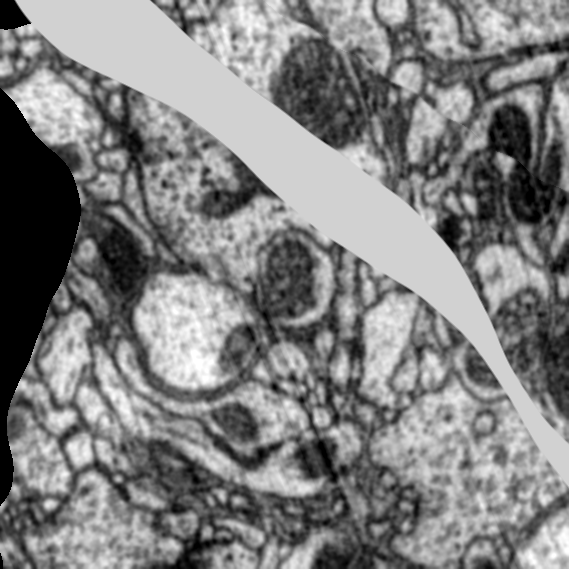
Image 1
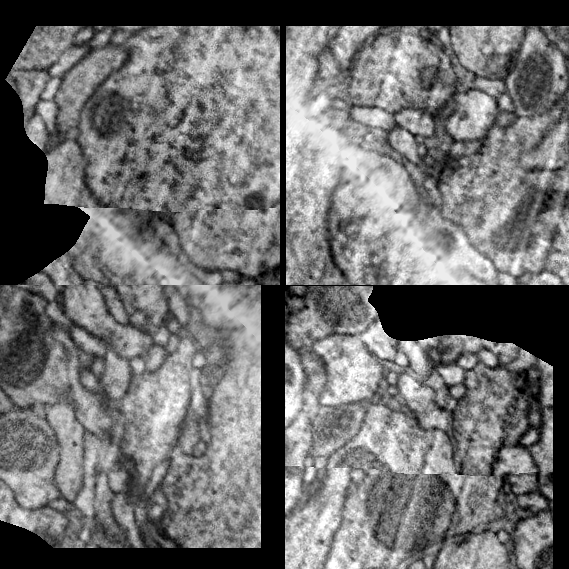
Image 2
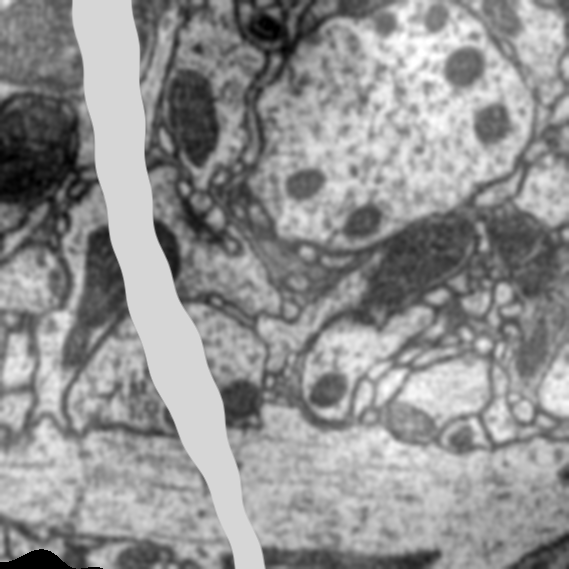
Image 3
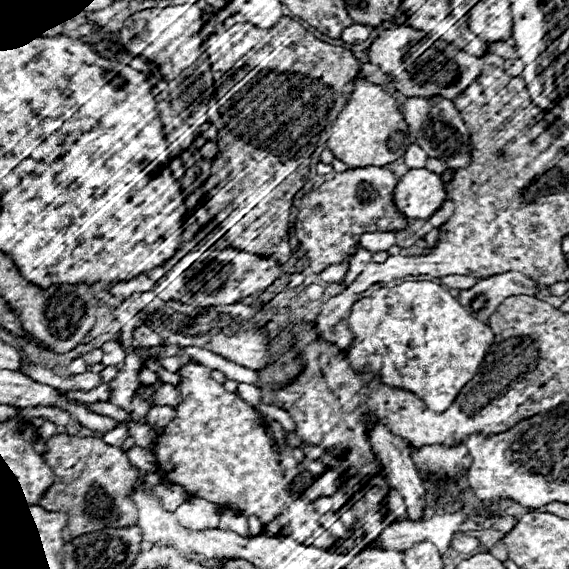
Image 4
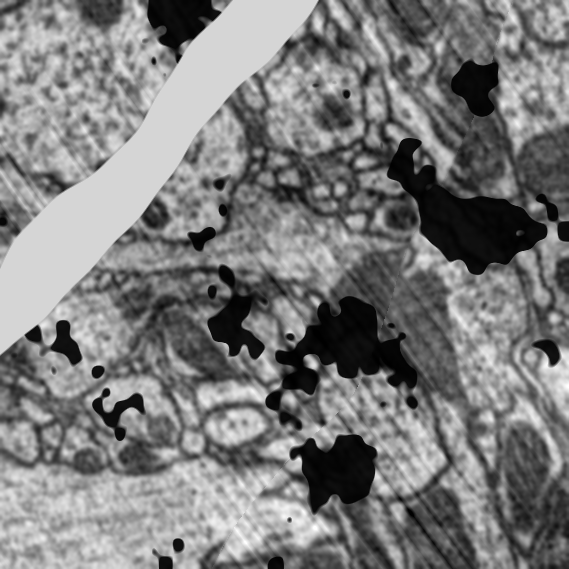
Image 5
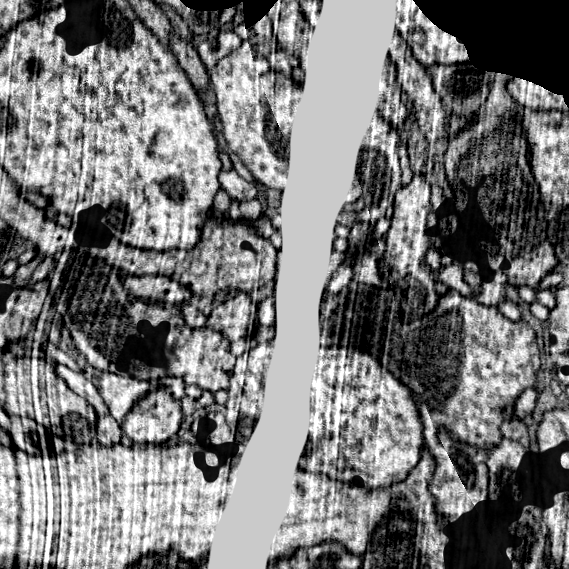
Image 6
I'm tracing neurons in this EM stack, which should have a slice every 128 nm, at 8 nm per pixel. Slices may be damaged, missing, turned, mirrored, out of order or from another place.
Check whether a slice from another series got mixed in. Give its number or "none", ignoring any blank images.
1

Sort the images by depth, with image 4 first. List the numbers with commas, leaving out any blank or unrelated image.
4, 2, 5, 6, 3

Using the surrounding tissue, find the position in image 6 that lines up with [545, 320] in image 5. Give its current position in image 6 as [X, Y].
[557, 392]

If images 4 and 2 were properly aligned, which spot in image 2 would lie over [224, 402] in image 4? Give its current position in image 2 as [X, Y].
[185, 379]

